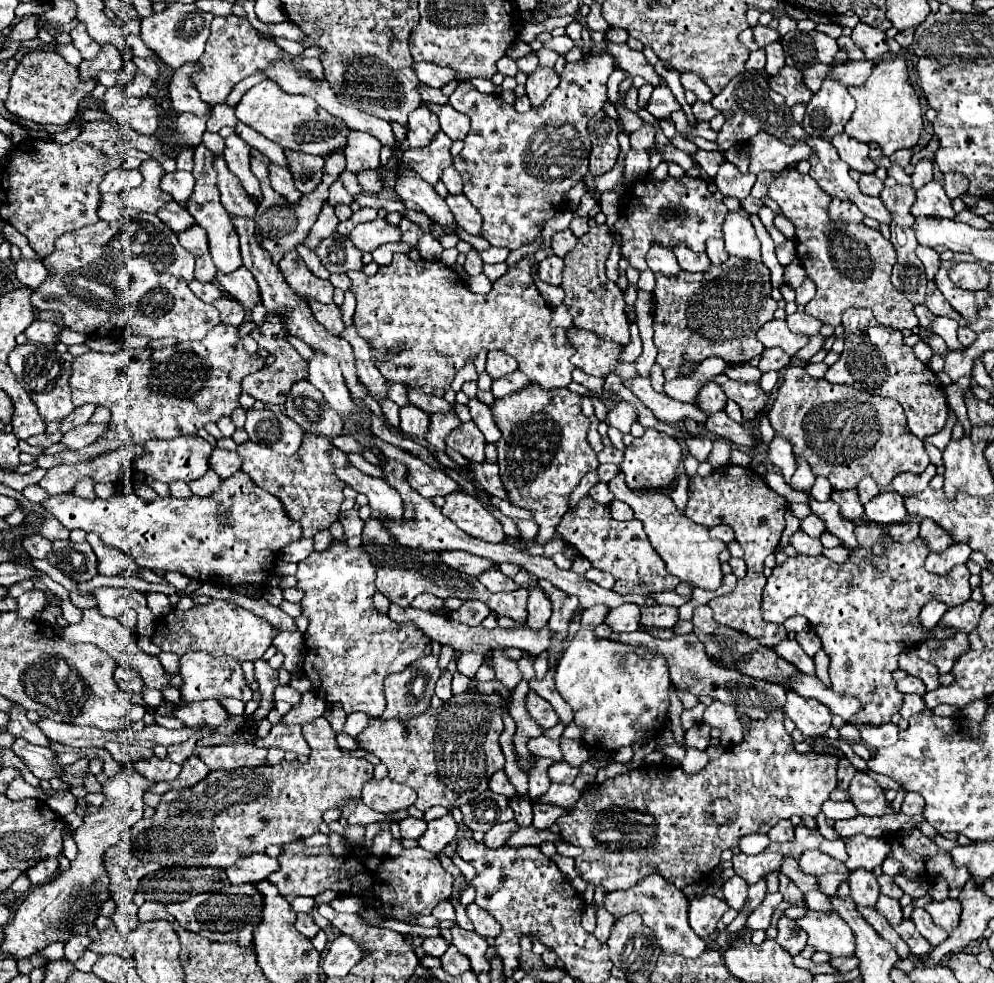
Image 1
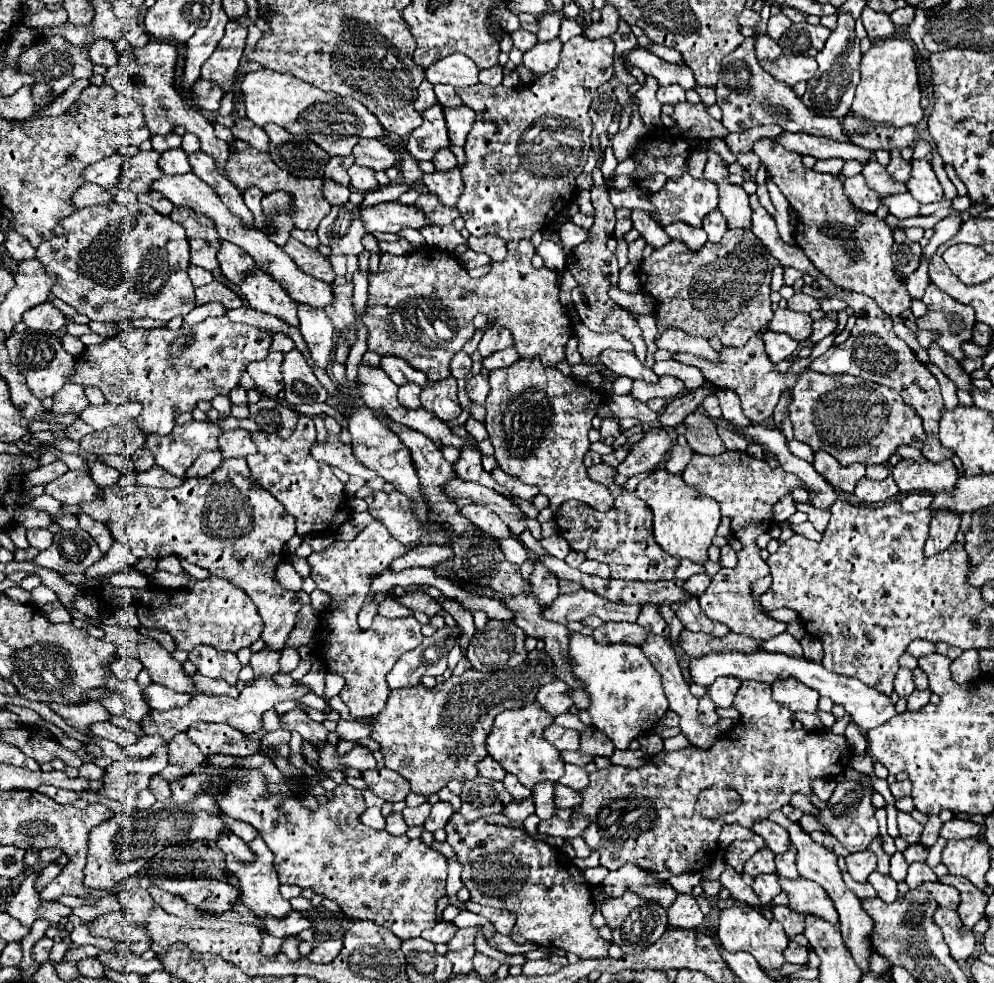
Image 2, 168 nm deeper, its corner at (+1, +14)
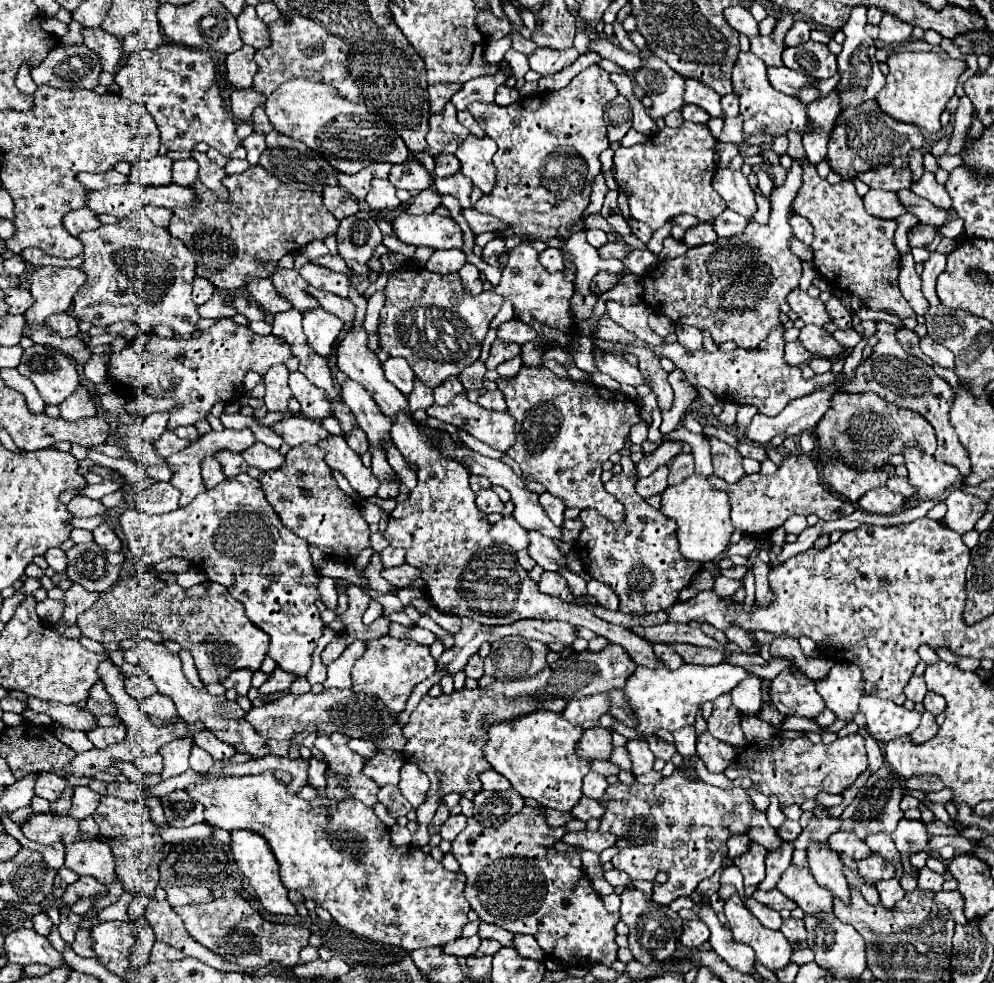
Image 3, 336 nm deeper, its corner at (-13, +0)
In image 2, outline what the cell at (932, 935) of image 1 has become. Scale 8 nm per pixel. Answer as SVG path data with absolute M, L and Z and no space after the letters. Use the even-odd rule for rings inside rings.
M938 908L934 914L934 922L942 928L944 940L950 946L950 954L956 962L968 960L976 952L976 938L970 928L964 928L956 910Z

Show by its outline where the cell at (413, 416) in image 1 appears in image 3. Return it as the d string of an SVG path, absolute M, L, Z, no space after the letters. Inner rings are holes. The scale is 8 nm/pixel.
M420 380L414 382L414 390L408 396L408 404L410 404L410 412L416 410L428 410L434 404L434 396L432 390L428 386L424 386Z

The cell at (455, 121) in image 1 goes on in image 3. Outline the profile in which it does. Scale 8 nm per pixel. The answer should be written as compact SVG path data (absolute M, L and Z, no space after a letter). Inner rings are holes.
M470 134L456 150L456 158L462 164L462 174L468 176L484 194L494 186L494 152L496 142L490 136L478 138L474 134Z

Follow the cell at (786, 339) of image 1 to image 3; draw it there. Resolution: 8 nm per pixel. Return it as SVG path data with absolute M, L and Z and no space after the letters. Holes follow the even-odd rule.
M806 324L800 330L798 340L806 350L810 350L814 356L820 356L820 358L838 358L840 354L844 354L844 348L832 338L832 334L828 334L820 326Z

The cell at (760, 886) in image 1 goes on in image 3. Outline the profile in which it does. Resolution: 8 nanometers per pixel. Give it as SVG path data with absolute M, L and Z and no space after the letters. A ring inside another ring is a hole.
M784 842L780 850L776 852L770 852L766 856L766 878L756 886L758 890L772 890L776 888L778 880L782 878L782 874L788 870L790 866L790 860L792 860L792 842Z

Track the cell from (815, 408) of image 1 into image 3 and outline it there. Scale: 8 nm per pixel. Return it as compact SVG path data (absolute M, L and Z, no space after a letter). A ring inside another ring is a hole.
M836 392L830 402L830 410L824 418L812 428L812 434L822 452L830 454L832 458L842 460L846 466L856 470L874 470L890 466L890 456L902 454L906 448L920 448L926 454L934 454L936 450L936 436L930 426L920 414L912 410L904 410L884 402L880 396L866 392L866 394L848 394Z

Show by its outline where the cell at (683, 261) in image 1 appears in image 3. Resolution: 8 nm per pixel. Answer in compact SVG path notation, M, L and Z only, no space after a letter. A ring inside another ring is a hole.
M700 224L700 226L692 226L692 230L688 230L688 234L684 234L682 242L686 246L702 246L702 244L714 244L718 240L716 232L712 226L708 224Z

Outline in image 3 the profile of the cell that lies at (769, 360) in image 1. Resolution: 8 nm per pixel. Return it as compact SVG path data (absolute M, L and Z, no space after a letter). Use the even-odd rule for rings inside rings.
M788 342L784 360L790 366L804 366L804 364L808 364L812 360L812 352L808 352L800 342Z

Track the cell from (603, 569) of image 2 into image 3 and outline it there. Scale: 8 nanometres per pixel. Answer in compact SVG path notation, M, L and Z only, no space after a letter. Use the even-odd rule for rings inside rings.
M590 580L588 582L588 594L594 596L602 606L610 608L610 610L618 610L618 594L604 582L598 580Z

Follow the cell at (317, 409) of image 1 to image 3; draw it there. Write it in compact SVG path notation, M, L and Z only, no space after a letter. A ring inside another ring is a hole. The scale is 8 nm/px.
M302 372L290 374L290 388L294 392L294 398L302 404L302 414L306 418L324 420L332 416L332 404L326 396L326 390L312 386L312 382Z

